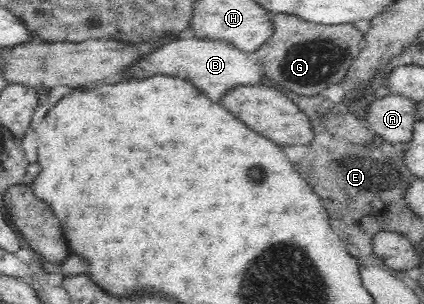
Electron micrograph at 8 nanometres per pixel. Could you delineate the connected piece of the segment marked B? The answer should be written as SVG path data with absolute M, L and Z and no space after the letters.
M183 35L159 45L153 51L145 53L143 57L137 57L137 61L131 67L123 69L117 77L113 77L109 81L142 80L158 75L179 77L191 82L211 101L219 102L219 99L235 85L261 83L264 73L254 55L245 53L223 40L197 39Z

